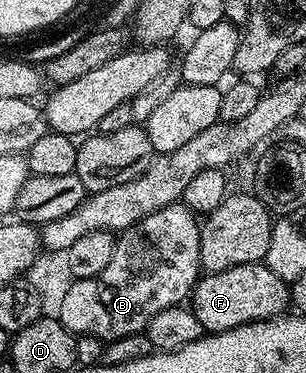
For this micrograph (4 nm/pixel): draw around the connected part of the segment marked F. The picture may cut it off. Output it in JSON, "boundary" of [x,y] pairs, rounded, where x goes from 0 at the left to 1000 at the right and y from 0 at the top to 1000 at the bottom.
{"boundary":[[[869,705],[791,708],[748,724],[654,737],[624,775],[618,823],[644,842],[667,893],[732,890],[833,858],[879,858],[928,845],[944,826],[944,761],[908,727],[869,718]]]}

